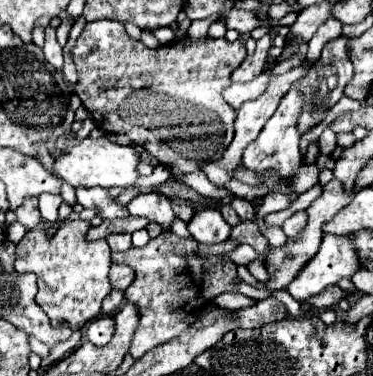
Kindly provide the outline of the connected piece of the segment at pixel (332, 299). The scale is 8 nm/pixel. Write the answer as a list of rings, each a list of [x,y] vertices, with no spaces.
[[[333,285],[333,287],[327,287],[325,291],[309,297],[307,301],[301,301],[301,305],[311,305],[315,309],[329,309],[329,307],[335,307],[339,303],[339,299],[343,299],[343,297],[345,297],[345,293],[337,285]]]

